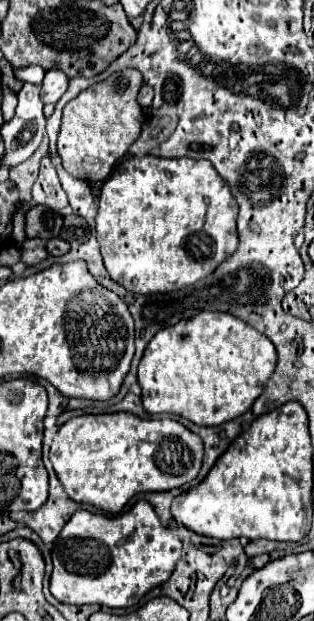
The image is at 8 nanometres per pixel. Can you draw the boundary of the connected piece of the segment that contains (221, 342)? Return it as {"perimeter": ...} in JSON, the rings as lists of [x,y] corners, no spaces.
{"perimeter":[[[199,312],[155,334],[139,362],[143,408],[149,414],[175,414],[199,426],[219,426],[241,414],[263,392],[277,364],[271,340],[227,312]]]}

